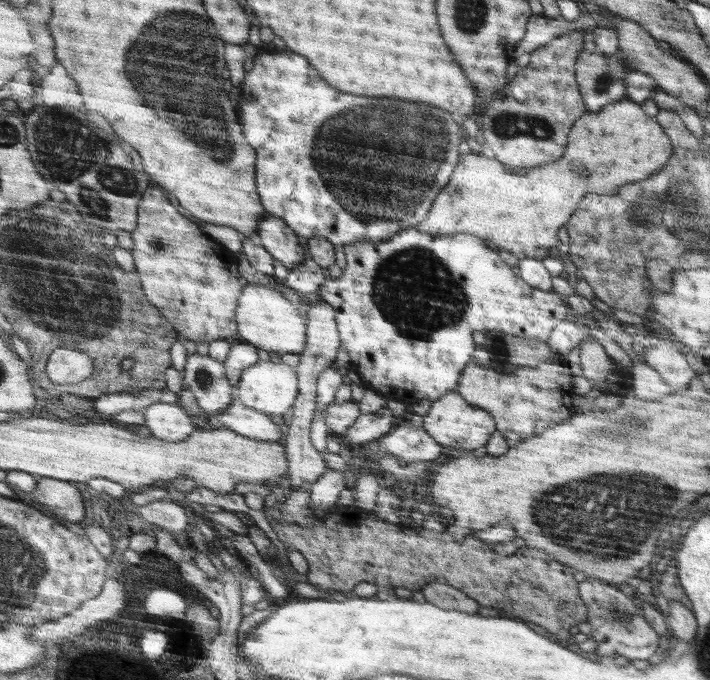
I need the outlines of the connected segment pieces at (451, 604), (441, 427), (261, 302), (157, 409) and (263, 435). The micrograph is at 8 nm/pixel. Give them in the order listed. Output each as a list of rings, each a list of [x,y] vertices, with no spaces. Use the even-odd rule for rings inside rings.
[[[432,582],[426,585],[426,588],[422,590],[424,592],[424,598],[444,610],[464,610],[468,614],[474,614],[478,612],[480,604],[472,598],[468,598],[466,594],[462,594],[460,590],[448,586],[448,584],[436,584]]]
[[[452,391],[444,397],[438,398],[432,403],[428,414],[424,417],[423,430],[436,442],[450,446],[452,449],[467,450],[472,452],[476,448],[484,446],[491,440],[497,430],[494,426],[492,414],[480,407],[467,403],[457,391]]]
[[[249,284],[239,297],[239,308],[236,312],[238,338],[258,349],[269,353],[300,354],[306,348],[306,308],[294,305],[278,289],[260,284]]]
[[[158,402],[144,410],[146,425],[153,437],[178,442],[190,437],[197,429],[179,404]]]
[[[234,400],[218,413],[214,421],[223,428],[254,440],[280,442],[285,427],[277,426],[270,417]]]

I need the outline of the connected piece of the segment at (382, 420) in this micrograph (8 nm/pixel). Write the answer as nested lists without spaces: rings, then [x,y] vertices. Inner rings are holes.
[[[388,407],[378,412],[362,414],[342,435],[352,443],[372,443],[394,429],[393,414]]]

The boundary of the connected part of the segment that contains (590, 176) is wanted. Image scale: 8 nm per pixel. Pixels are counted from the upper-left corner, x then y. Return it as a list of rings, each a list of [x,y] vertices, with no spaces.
[[[627,98],[598,112],[588,111],[579,119],[580,122],[575,122],[576,130],[572,130],[572,138],[568,138],[568,154],[563,154],[559,160],[549,164],[510,171],[498,160],[490,160],[480,152],[466,154],[464,162],[460,162],[460,170],[456,170],[456,178],[452,178],[452,182],[448,182],[448,186],[444,188],[444,194],[436,198],[432,214],[427,214],[428,222],[422,222],[424,226],[416,228],[428,234],[470,232],[490,242],[494,238],[494,248],[507,250],[520,260],[524,257],[545,259],[548,257],[548,250],[561,243],[558,230],[571,220],[584,194],[616,194],[618,186],[644,180],[664,168],[664,164],[670,162],[668,158],[674,154],[670,136],[660,126],[660,122],[649,116],[640,103]]]

